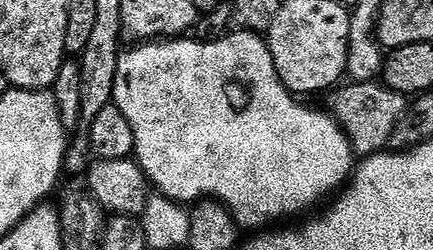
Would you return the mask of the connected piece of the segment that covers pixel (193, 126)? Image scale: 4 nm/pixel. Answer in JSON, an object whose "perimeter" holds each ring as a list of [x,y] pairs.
{"perimeter":[[[238,30],[237,32],[227,33],[225,36],[218,38],[212,43],[200,43],[195,40],[188,40],[188,42],[182,42],[186,40],[155,40],[153,42],[148,42],[145,44],[135,45],[133,48],[130,48],[130,51],[119,53],[118,63],[116,64],[116,84],[114,85],[114,101],[113,105],[116,105],[120,108],[120,112],[124,112],[125,118],[128,120],[128,124],[132,124],[132,132],[134,133],[134,153],[133,157],[136,159],[138,167],[140,167],[146,174],[147,183],[159,195],[162,195],[166,198],[170,198],[172,201],[181,204],[193,204],[196,202],[201,202],[203,200],[217,200],[230,211],[231,217],[234,218],[234,221],[238,224],[243,231],[246,232],[262,232],[267,228],[273,227],[275,224],[282,224],[285,218],[294,218],[297,214],[305,215],[307,212],[305,210],[310,210],[313,208],[317,202],[325,203],[327,199],[331,196],[337,195],[339,191],[345,187],[355,165],[356,165],[356,155],[354,149],[350,146],[350,138],[348,135],[343,132],[338,126],[338,122],[334,118],[330,117],[329,113],[323,112],[322,114],[318,110],[313,110],[310,106],[301,106],[299,99],[295,95],[291,94],[287,90],[286,85],[280,80],[280,76],[276,72],[274,67],[274,61],[270,55],[270,48],[267,42],[267,39],[263,37],[261,33],[251,32],[248,30]]]}

